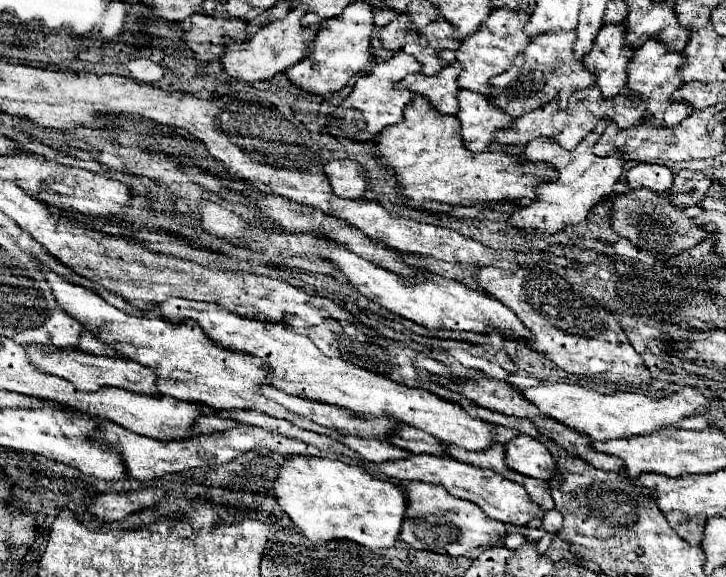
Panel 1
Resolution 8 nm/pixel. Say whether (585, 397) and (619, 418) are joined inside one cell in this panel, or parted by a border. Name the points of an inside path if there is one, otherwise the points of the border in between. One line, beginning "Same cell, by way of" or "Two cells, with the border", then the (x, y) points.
Same cell, by way of (611, 421)

